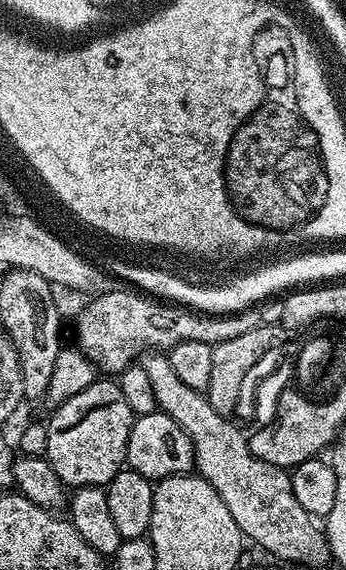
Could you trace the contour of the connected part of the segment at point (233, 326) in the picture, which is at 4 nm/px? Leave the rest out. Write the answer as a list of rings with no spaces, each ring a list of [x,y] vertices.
[[[122,288],[93,296],[76,321],[75,344],[104,375],[119,375],[127,365],[149,351],[167,351],[178,343],[191,341],[211,346],[226,343],[226,339],[238,338],[258,327],[281,324],[284,319],[284,303],[280,299],[258,302],[240,313],[208,314]]]

